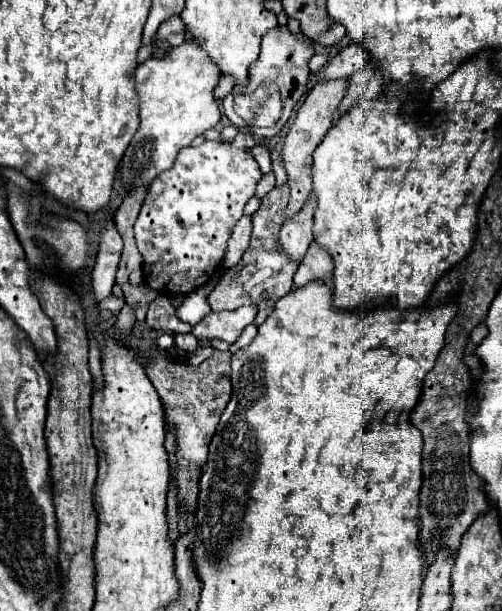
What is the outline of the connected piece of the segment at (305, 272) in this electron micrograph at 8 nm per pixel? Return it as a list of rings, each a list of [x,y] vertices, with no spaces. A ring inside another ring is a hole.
[[[315,242],[309,246],[303,262],[299,264],[295,272],[295,288],[301,288],[309,280],[323,280],[329,282],[333,276],[333,262],[327,250],[315,246]]]

